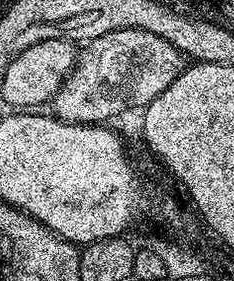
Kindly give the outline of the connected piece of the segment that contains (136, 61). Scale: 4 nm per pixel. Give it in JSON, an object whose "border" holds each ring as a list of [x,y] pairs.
{"border":[[[137,27],[102,33],[102,37],[87,40],[83,44],[75,67],[64,78],[64,84],[52,98],[51,114],[67,123],[107,124],[111,115],[116,115],[119,111],[128,111],[131,107],[143,109],[150,101],[154,101],[154,97],[158,97],[158,93],[166,93],[166,89],[170,89],[170,85],[174,85],[177,77],[184,72],[185,66],[185,55],[177,47],[170,45],[170,41],[154,33],[146,33]]]}

